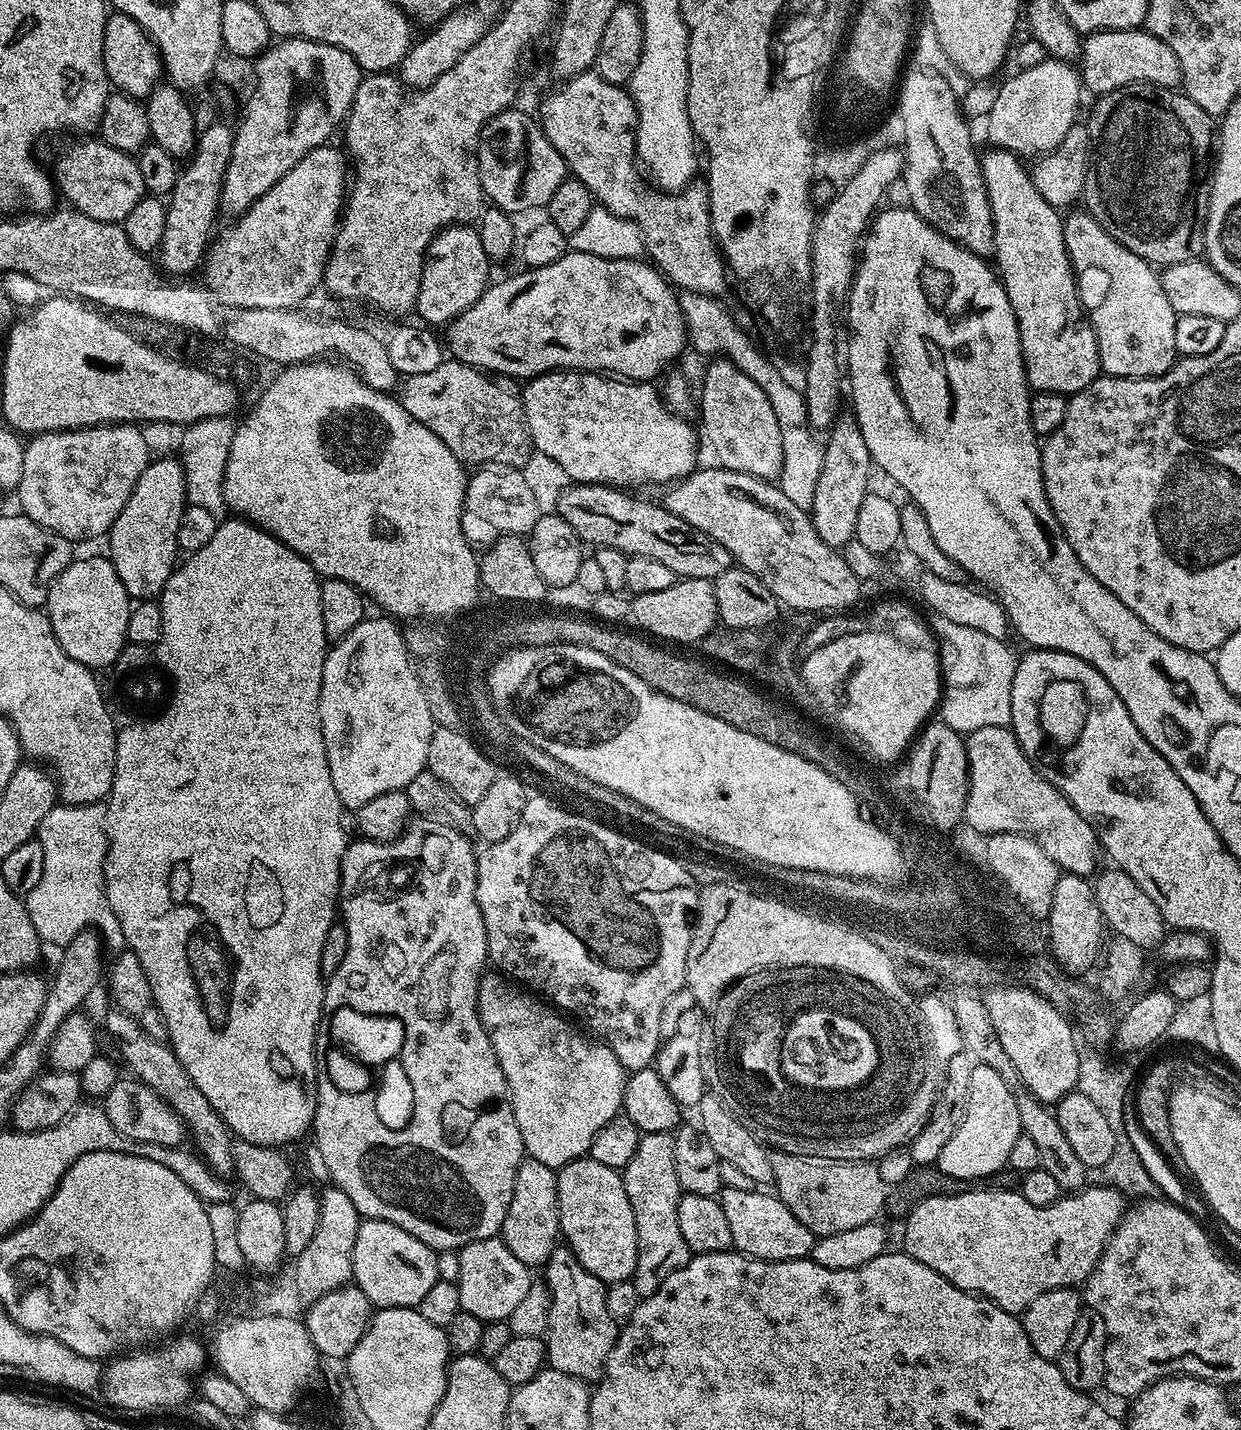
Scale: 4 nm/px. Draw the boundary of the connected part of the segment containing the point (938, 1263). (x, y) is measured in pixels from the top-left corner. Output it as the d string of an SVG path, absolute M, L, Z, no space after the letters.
M1085 1186L1054 1201L1053 1204L1045 1208L1026 1202L1026 1198L1022 1198L1022 1194L1018 1190L1014 1192L977 1190L975 1192L967 1192L966 1194L958 1194L957 1196L926 1198L918 1206L914 1206L912 1213L903 1221L904 1244L902 1244L902 1248L908 1255L913 1256L918 1262L922 1262L922 1266L930 1266L930 1270L942 1274L942 1278L950 1281L955 1288L961 1288L963 1292L979 1294L985 1300L993 1300L998 1307L1007 1312L1022 1314L1030 1306L1030 1302L1034 1302L1034 1298L1038 1298L1038 1294L1046 1294L1055 1288L1071 1288L1083 1285L1091 1277L1092 1273L1096 1271L1096 1264L1104 1252L1104 1247L1108 1245L1109 1238L1112 1237L1112 1233L1120 1225L1120 1220L1126 1211L1126 1203L1124 1204L1126 1196L1123 1191L1114 1187L1097 1187Z

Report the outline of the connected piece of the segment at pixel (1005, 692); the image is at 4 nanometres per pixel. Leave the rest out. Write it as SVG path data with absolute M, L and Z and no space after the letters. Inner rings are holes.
M936 614L931 617L932 632L940 643L938 659L942 673L942 699L938 712L943 723L961 734L982 730L982 726L1009 727L1012 723L1010 690L1014 686L1017 653L1012 653L1005 641L990 638L982 630L958 626L950 618Z

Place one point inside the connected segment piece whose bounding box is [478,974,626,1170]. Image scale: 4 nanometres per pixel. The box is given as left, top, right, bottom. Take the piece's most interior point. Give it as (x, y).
(565, 1086)

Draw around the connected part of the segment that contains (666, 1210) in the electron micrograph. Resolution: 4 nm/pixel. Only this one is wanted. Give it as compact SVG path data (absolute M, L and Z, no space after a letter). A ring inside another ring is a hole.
M646 1132L638 1142L638 1150L634 1158L622 1169L624 1185L626 1186L626 1198L630 1198L630 1210L634 1210L634 1222L638 1234L638 1262L632 1275L631 1287L636 1287L637 1297L643 1298L654 1294L658 1286L670 1274L677 1272L690 1258L690 1249L686 1246L686 1238L682 1238L682 1229L678 1227L678 1202L682 1195L678 1173L674 1171L674 1142L675 1135L672 1132Z

